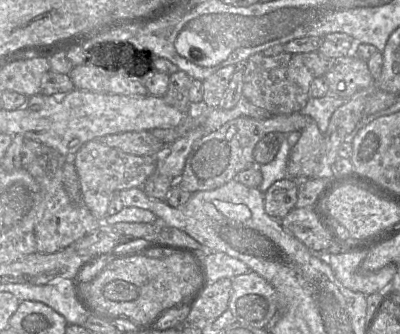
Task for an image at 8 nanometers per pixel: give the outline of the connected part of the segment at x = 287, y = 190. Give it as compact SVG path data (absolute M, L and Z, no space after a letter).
M290 177L273 183L264 193L265 212L273 219L282 220L298 199L298 181Z

